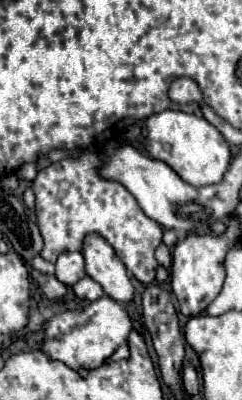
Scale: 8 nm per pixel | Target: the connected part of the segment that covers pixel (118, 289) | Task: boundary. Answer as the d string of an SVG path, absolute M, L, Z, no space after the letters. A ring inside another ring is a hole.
M87 235L83 245L83 257L87 275L103 287L105 295L119 303L129 303L133 299L135 291L129 281L127 269L103 237Z

